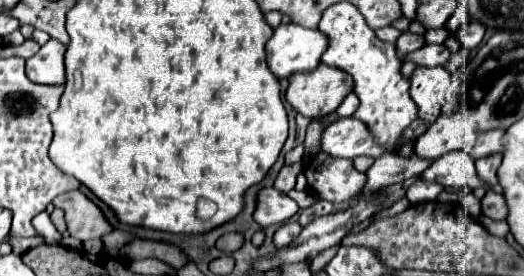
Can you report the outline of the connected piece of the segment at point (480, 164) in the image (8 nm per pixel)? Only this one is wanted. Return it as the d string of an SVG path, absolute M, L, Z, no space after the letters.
M496 154L496 156L490 156L490 158L480 158L476 160L476 170L478 170L478 176L484 184L498 184L498 178L496 178L496 172L498 172L498 166L502 162L502 156Z

